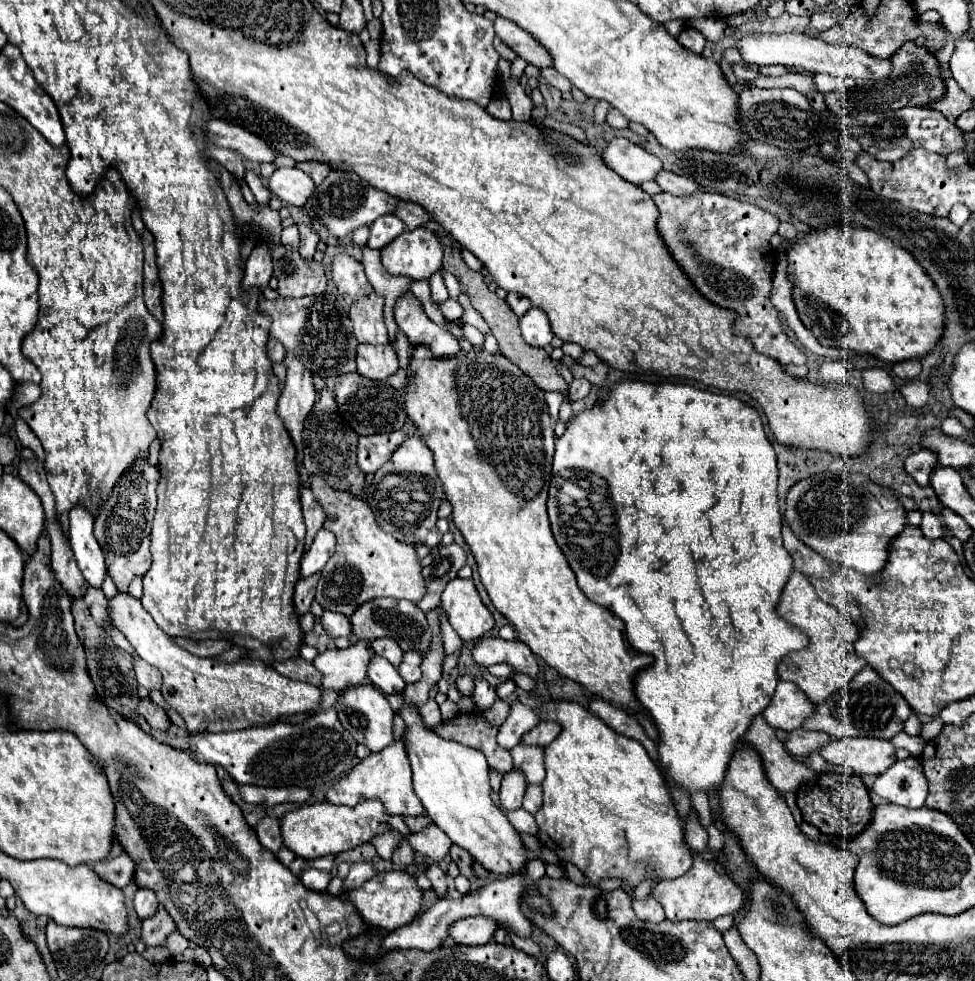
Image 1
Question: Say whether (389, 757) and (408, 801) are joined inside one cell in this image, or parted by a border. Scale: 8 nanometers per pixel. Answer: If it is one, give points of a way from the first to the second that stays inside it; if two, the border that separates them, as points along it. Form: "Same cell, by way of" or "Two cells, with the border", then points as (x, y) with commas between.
Same cell, by way of (399, 779)

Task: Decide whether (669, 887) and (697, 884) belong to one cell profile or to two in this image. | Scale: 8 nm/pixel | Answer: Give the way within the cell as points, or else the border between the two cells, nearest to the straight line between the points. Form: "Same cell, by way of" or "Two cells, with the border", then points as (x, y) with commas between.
Same cell, by way of (683, 884)

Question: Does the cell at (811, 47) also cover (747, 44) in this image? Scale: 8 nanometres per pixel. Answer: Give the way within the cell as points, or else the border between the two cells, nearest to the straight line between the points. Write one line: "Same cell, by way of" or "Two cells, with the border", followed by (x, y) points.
Same cell, by way of (779, 48)

